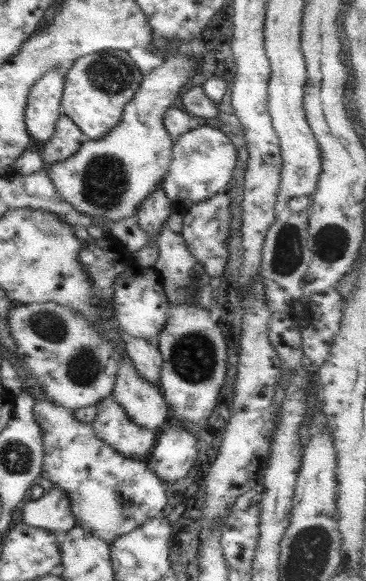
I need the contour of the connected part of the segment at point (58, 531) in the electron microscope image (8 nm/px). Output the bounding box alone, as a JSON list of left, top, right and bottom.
[18,485,77,537]

